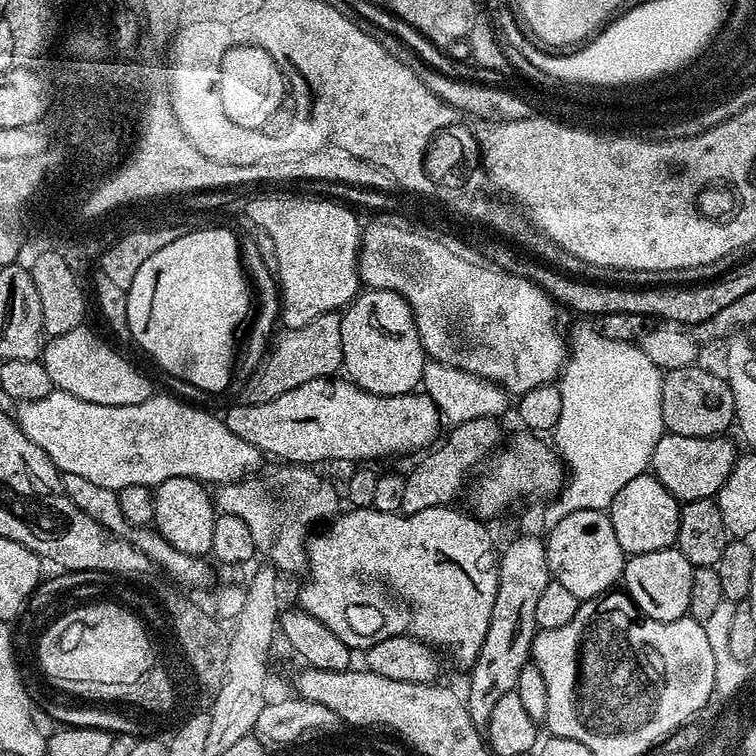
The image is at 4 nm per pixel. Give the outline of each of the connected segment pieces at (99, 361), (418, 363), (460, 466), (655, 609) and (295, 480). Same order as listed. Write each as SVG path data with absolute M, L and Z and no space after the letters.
M88 326L51 337L42 349L42 363L59 391L74 394L74 398L82 398L82 402L98 402L98 406L134 406L154 394L151 382L122 353L115 352L102 337L95 336Z
M385 288L361 291L343 309L340 321L342 368L347 379L357 384L360 391L375 396L401 396L421 387L426 363L424 347L418 338L410 306L398 293Z
M474 418L474 422L462 422L451 429L452 433L448 437L445 435L435 447L425 451L417 459L421 460L417 462L416 469L404 476L406 491L400 512L404 516L413 516L427 508L451 505L452 499L460 491L460 495L465 491L464 479L467 478L468 471L501 447L500 423L496 418Z
M675 548L654 550L650 554L628 556L624 562L623 587L629 600L652 620L670 622L682 620L688 616L690 606L690 578L693 566L682 558L682 554Z
M287 462L275 466L265 467L233 484L219 485L214 492L214 503L221 513L234 514L234 518L246 522L257 553L264 555L271 567L281 573L303 573L308 563L310 533L320 524L319 520L331 521L341 511L341 497L338 492L336 497L335 490L311 467Z

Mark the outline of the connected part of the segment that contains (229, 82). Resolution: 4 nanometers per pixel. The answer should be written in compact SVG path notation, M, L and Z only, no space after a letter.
M238 45L226 50L221 59L221 73L216 76L216 100L226 116L232 116L230 120L236 120L244 126L257 126L262 118L276 109L277 101L286 85L280 82L280 70L284 68L280 60L276 60L271 53L266 52L263 46Z

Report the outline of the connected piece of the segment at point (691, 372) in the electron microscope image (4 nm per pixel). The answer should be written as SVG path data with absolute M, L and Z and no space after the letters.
M693 366L663 373L662 422L668 432L686 438L702 438L727 433L736 418L734 394L723 375L715 376L708 368Z

